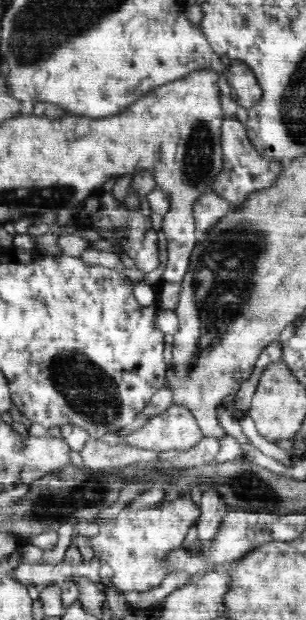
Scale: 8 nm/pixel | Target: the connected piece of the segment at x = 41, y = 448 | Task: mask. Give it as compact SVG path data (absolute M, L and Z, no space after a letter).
M49 434L39 437L29 435L23 446L23 454L27 456L27 460L31 464L23 468L16 486L31 484L61 468L68 471L73 467L71 459L69 459L69 448L69 443L65 443L58 437L51 437Z

